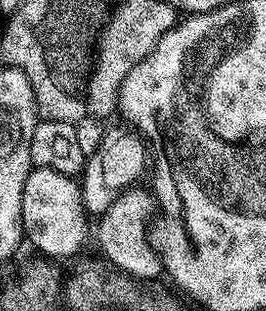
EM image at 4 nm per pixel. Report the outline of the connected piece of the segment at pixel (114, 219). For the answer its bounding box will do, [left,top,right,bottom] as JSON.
[97,189,163,280]

